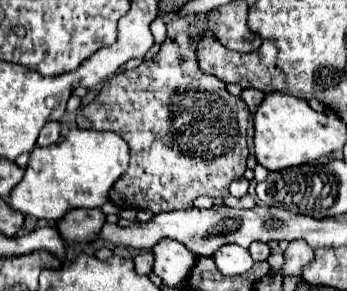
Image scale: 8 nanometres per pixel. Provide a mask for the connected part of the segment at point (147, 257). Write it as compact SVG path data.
M151 251L139 253L137 257L133 257L133 263L135 263L135 271L137 273L147 275L151 271L151 267L153 267L153 255L151 255Z

